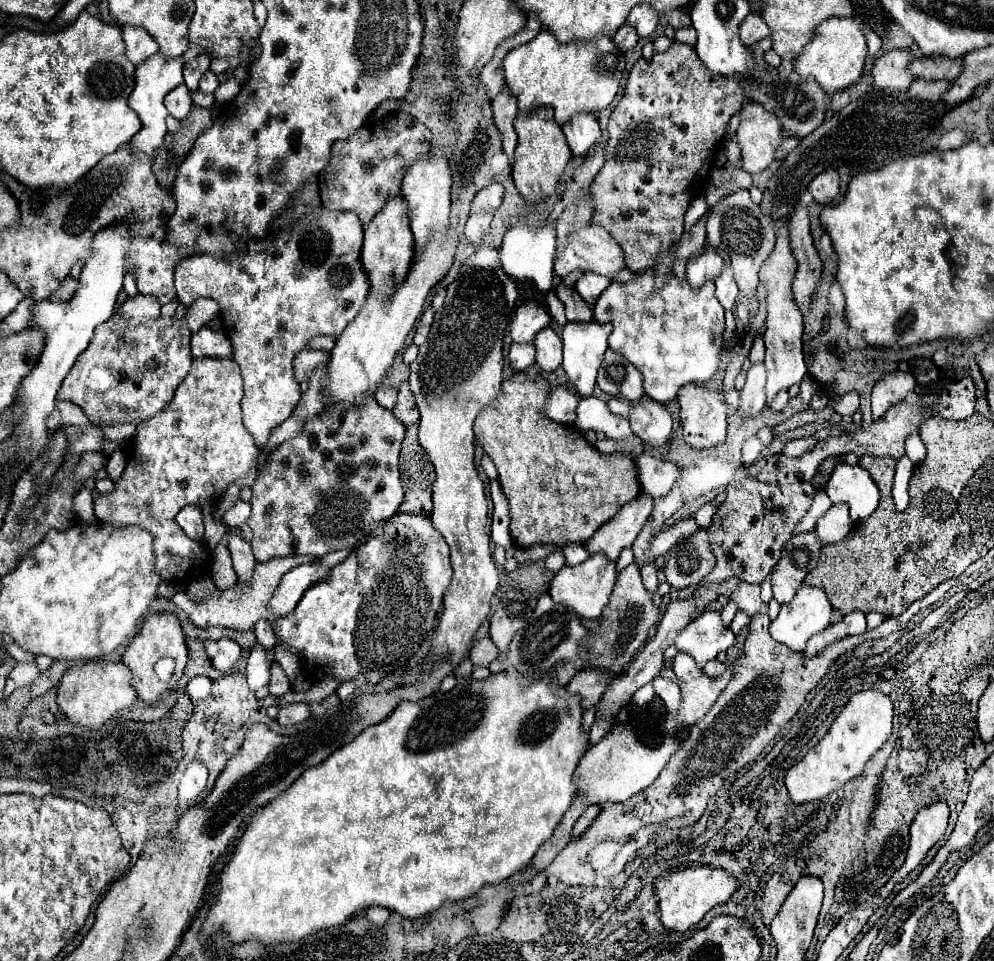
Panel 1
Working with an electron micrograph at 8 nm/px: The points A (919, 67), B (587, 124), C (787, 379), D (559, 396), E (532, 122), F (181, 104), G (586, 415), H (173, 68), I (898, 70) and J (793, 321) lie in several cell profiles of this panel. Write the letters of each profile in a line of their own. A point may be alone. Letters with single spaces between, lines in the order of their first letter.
A
B
C J
D
E
F
G
H
I

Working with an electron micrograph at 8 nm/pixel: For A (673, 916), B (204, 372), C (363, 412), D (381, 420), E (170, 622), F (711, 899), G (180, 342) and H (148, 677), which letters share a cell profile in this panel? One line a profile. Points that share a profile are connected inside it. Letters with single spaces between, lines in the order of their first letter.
A F
B
C D
E H
G

